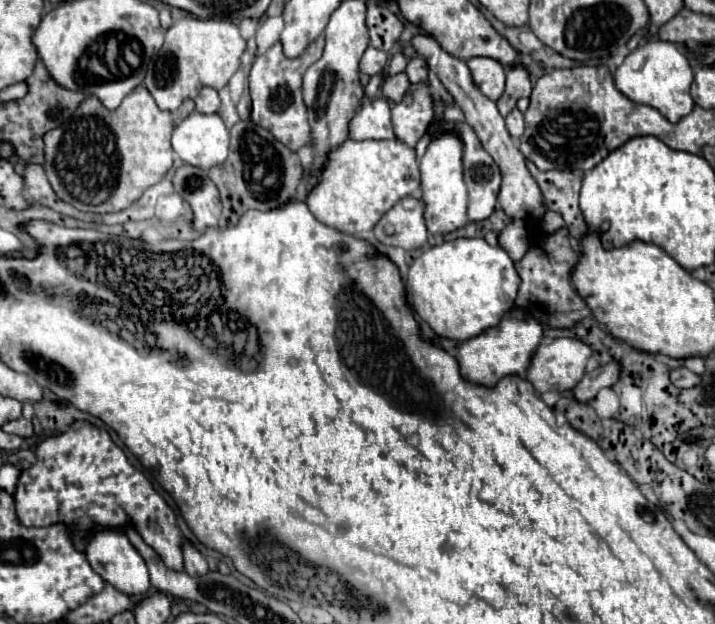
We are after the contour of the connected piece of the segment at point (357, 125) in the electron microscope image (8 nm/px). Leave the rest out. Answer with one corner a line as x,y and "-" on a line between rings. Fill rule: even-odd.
385,97
369,99
349,123
349,137
363,139
395,139
391,125
391,107

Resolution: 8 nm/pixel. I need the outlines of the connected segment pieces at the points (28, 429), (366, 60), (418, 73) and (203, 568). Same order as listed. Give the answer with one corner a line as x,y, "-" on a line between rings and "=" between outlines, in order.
19,417
15,421
7,421
3,427
1,427
5,433
13,433
13,435
21,435
21,437
29,437
33,435
33,425
29,419
25,417
=
367,47
367,51
361,57
361,65
359,65
361,73
375,75
379,71
385,71
385,67
387,67
387,53
375,47
=
413,57
407,65
407,77
411,83
419,83
419,81
425,81
428,77
428,65
427,61
423,57
=
183,541
183,565
185,565
185,571
195,577
195,575
205,575
209,569
207,569
207,561
205,557
189,543
189,541

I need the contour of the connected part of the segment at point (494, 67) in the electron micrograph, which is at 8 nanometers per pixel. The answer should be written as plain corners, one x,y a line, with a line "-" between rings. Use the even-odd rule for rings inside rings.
473,57
467,61
475,85
487,95
491,101
497,101
505,91
505,69
499,61
489,57

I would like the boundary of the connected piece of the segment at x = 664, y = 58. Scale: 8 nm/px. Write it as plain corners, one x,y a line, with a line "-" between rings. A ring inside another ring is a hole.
651,39
645,45
631,51
623,65
615,71
617,89
627,95
631,101
655,107
661,111
671,123
679,121
693,109
693,99
689,95
689,87
693,83
693,69
687,61
687,55
669,41

